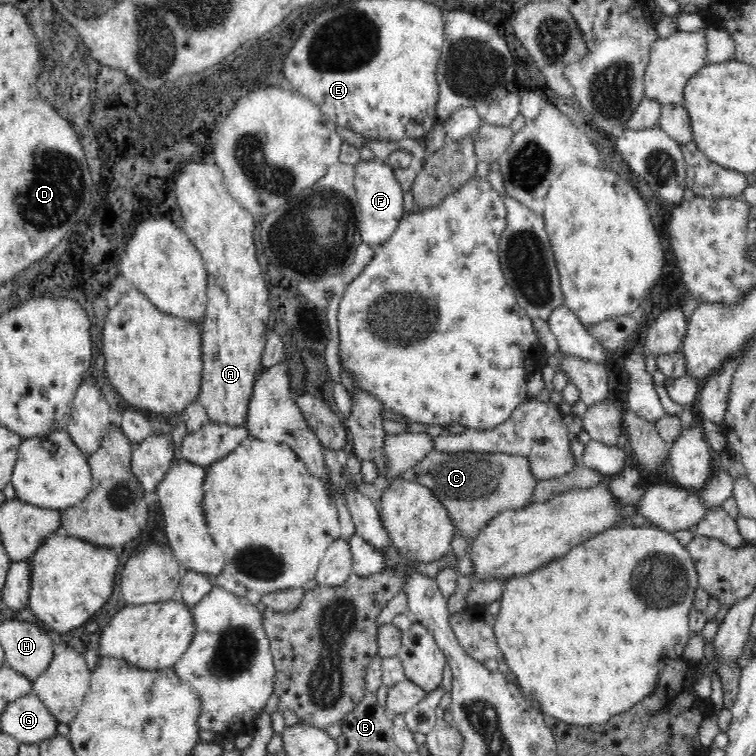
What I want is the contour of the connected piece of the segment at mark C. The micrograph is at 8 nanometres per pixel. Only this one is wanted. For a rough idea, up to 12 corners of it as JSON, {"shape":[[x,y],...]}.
{"shape":[[432,450],[404,478],[475,537],[538,483],[512,451]]}

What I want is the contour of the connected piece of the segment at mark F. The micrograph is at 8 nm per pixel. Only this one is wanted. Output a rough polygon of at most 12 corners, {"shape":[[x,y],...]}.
{"shape":[[376,157],[355,166],[361,242],[376,246],[401,219],[394,168]]}

